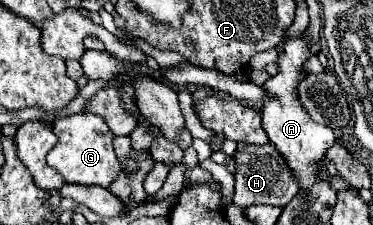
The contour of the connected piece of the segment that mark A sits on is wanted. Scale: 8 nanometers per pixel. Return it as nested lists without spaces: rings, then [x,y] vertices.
[[[306,32],[294,36],[294,38],[284,38],[278,44],[278,74],[268,78],[264,82],[264,92],[266,98],[262,100],[262,128],[270,136],[270,142],[276,144],[276,148],[282,152],[286,158],[292,174],[296,174],[300,190],[308,190],[316,180],[318,174],[314,170],[314,162],[324,158],[324,152],[328,146],[336,142],[336,136],[332,128],[314,122],[308,112],[302,108],[302,102],[298,98],[298,84],[306,76],[304,62],[312,56],[312,40],[306,36]]]

